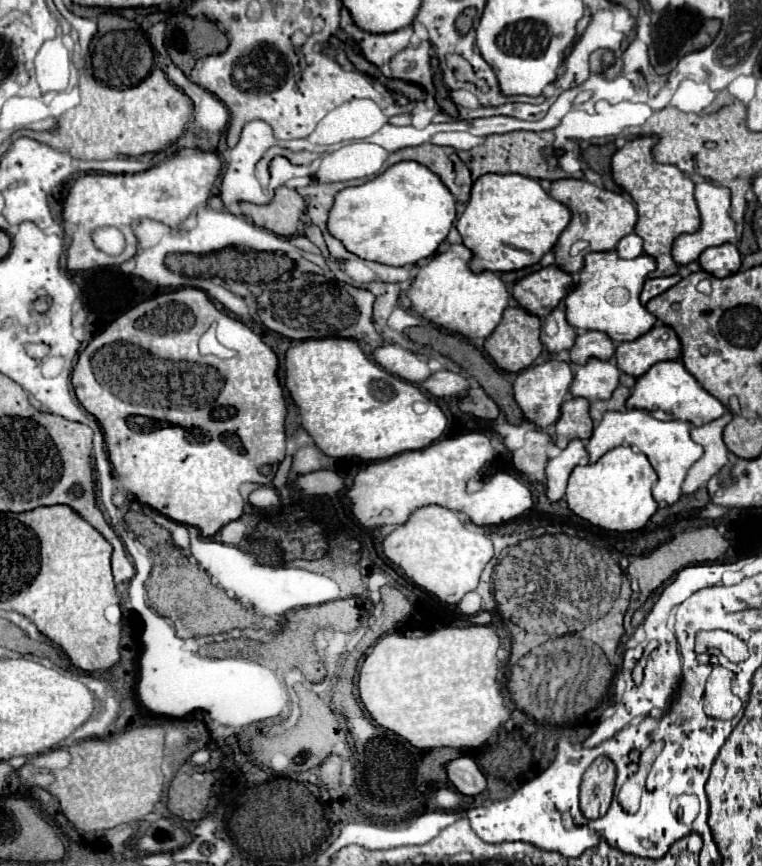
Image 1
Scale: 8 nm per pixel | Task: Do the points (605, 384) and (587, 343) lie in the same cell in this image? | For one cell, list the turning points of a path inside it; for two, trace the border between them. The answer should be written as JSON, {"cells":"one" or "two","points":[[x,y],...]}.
{"cells":"two","points":[[573,366],[586,364],[587,360],[589,360],[589,358],[592,357],[599,358],[599,360],[610,360],[613,358]]}

